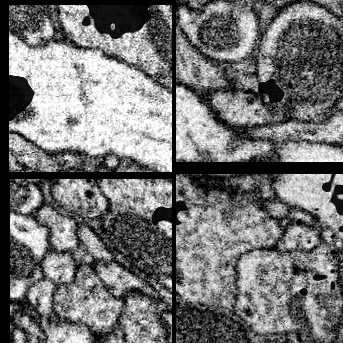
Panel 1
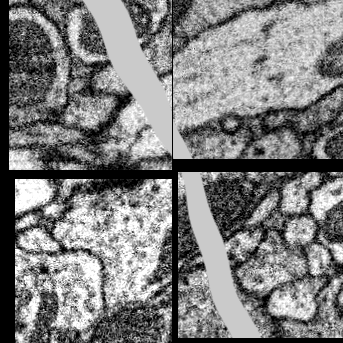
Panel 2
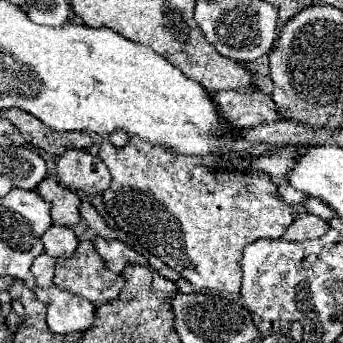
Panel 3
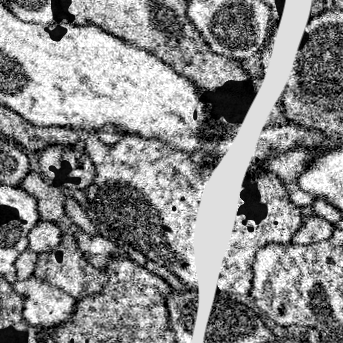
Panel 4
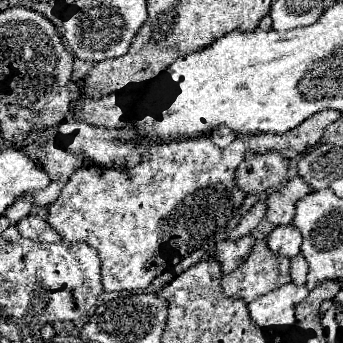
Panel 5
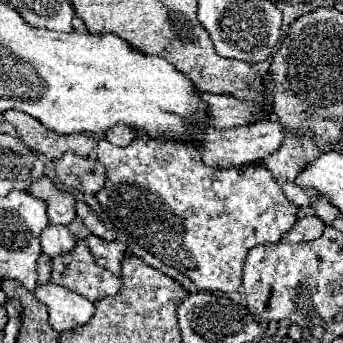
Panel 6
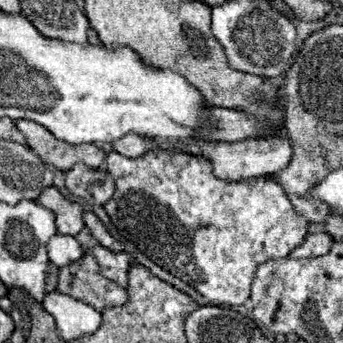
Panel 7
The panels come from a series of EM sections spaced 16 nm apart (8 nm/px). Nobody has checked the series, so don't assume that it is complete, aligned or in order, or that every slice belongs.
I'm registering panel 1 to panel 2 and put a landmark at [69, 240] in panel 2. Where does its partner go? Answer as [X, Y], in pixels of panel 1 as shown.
[267, 240]

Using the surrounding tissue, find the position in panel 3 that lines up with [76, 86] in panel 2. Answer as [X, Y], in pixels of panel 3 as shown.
[263, 83]

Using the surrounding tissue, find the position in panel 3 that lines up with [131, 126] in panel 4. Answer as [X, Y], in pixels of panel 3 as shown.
[137, 128]

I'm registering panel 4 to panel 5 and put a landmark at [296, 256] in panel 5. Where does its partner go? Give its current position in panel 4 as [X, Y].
[31, 251]

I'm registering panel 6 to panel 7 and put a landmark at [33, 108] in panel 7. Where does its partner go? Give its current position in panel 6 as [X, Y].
[22, 99]

